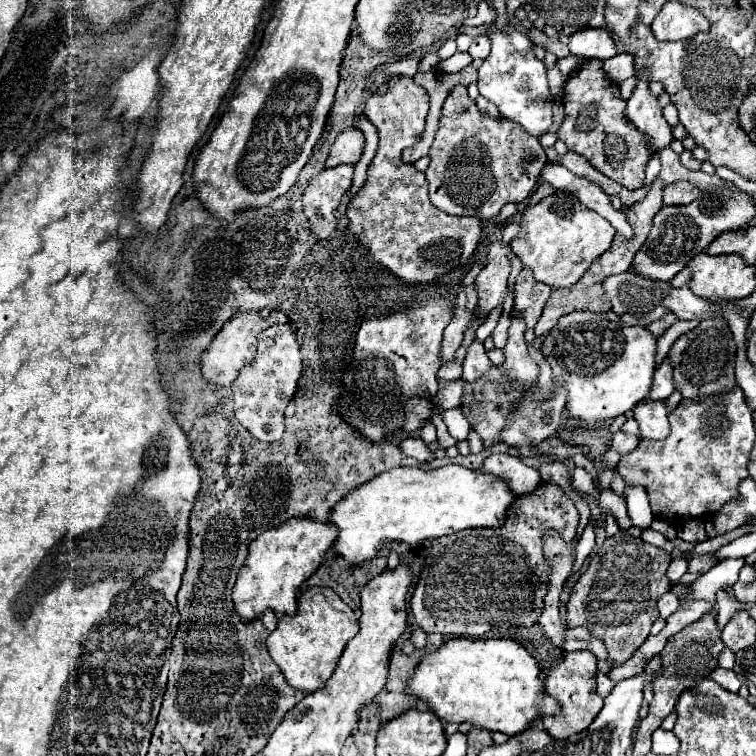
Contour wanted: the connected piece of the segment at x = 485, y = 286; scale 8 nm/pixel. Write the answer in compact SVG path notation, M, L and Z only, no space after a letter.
M492 241L488 247L486 267L476 277L474 289L478 293L478 305L484 311L492 311L502 303L502 295L508 287L510 275L510 255L514 255L512 247L504 247L502 241Z

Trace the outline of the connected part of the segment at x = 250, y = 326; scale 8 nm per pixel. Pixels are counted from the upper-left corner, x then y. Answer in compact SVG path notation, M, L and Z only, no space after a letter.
M258 311L236 313L222 327L222 331L214 337L210 347L204 351L204 355L202 355L202 373L204 373L204 377L214 385L230 385L238 377L240 369L254 359L260 331L264 331L264 329L276 325L276 323L284 323L284 321L286 321L286 315L280 313L280 311L272 311L268 317L262 317Z

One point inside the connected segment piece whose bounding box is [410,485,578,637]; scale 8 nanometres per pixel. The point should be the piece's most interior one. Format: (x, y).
(472, 581)

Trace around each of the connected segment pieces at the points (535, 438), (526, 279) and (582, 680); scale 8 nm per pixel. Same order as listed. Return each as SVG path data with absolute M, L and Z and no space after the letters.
M530 347L530 357L540 365L540 375L532 391L537 394L552 393L552 397L549 399L528 399L528 405L522 407L520 421L512 421L512 419L510 419L508 425L504 427L504 431L502 431L502 441L508 443L508 445L512 443L512 445L520 451L520 455L538 457L540 453L536 451L536 443L540 443L542 439L546 439L546 437L550 437L552 433L556 433L556 429L558 429L558 425L560 425L560 417L562 417L562 411L564 411L564 407L566 407L566 389L564 389L562 385L552 383L550 365L548 365L546 357L544 357L538 349Z
M524 267L516 277L514 311L526 323L528 329L534 329L534 325L538 323L550 293L552 293L552 287L536 281L528 267Z
M590 651L564 653L562 659L552 663L552 669L546 679L546 693L550 693L562 705L560 715L542 717L544 729L554 739L568 739L570 735L588 729L602 709L602 697L596 691L596 657Z

